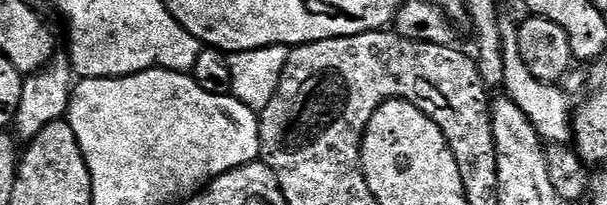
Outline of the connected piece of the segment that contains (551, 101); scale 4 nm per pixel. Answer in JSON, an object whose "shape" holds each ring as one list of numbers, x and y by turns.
{"shape":[[507,16,500,17,501,30,501,53,504,56,504,80,502,89,505,91,506,97,513,100,513,104,517,104,517,108,521,108,521,112,525,112,525,116,529,120,529,124,533,124,535,131,539,133,539,137,544,143,566,142,572,141,571,120,573,117,572,103,567,103,567,94,558,85,550,82,539,82,529,72,529,68,525,68,525,60,521,60,521,44,517,44,517,36,519,35,519,27,513,21,510,22]]}

